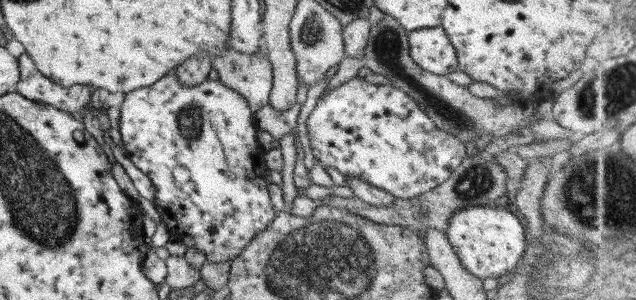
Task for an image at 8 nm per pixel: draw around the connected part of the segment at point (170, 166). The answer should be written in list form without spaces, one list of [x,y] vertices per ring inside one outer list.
[[[174,71],[163,75],[156,83],[148,87],[139,87],[129,91],[123,96],[119,105],[118,131],[122,137],[123,150],[136,169],[139,169],[151,181],[154,188],[153,204],[158,209],[161,222],[165,225],[170,238],[177,239],[187,248],[197,249],[210,263],[227,261],[227,259],[233,260],[243,250],[243,247],[246,247],[247,243],[257,233],[260,233],[277,214],[277,211],[272,207],[267,190],[266,168],[262,158],[264,151],[258,146],[257,130],[253,113],[248,109],[245,99],[239,93],[224,87],[219,80],[205,79],[198,85],[185,87],[177,81]]]

